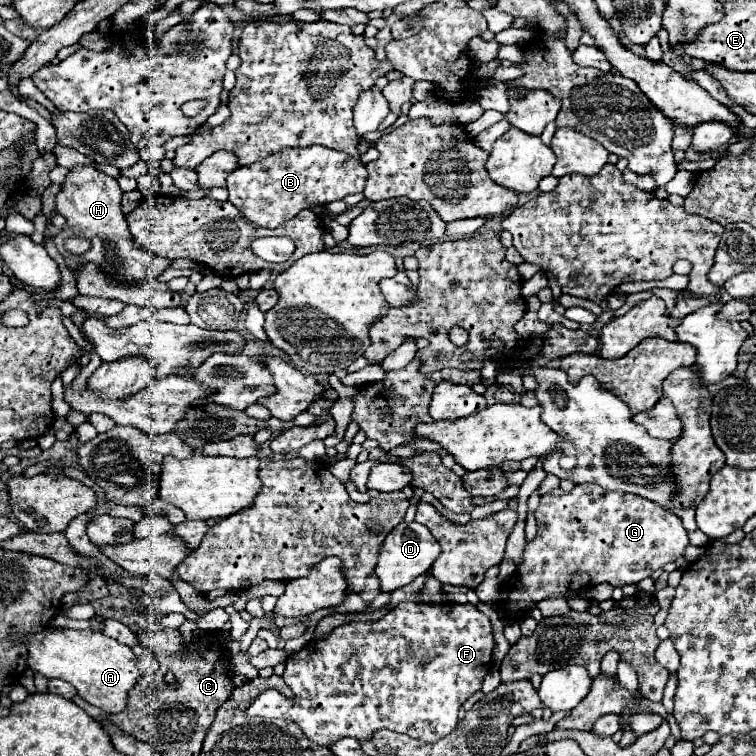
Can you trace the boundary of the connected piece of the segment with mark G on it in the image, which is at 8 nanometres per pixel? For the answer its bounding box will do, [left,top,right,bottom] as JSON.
[497,484,689,620]

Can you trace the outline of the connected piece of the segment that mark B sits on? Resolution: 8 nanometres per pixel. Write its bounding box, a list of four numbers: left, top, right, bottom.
[227,146,367,228]

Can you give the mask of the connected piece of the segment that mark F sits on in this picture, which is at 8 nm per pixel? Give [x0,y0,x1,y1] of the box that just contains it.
[265,600,493,748]

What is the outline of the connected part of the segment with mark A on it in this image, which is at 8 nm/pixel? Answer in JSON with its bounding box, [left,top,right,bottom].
[23,630,143,714]

